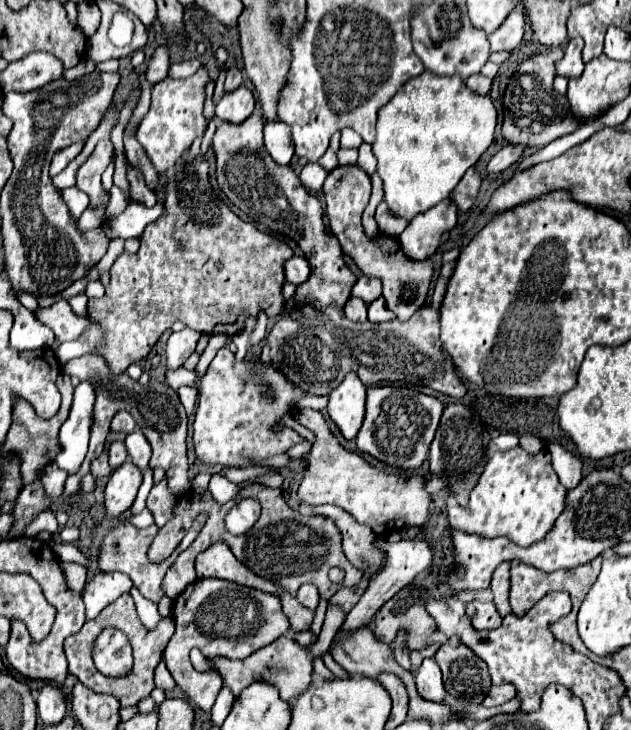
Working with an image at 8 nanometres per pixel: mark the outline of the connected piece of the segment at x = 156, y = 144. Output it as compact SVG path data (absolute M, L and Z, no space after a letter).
M200 68L190 78L176 80L168 76L166 80L160 80L152 86L152 106L136 130L136 140L146 150L146 156L150 158L158 174L174 168L174 164L190 148L190 144L206 134L208 120L204 118L204 84L208 80L210 78L206 68Z

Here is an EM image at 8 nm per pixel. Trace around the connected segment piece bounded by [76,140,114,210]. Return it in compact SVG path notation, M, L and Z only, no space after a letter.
M102 140L98 142L98 146L94 148L94 152L88 156L88 160L78 168L76 172L76 186L88 194L90 198L90 210L96 208L106 208L110 194L102 188L102 172L106 170L110 158L112 158L112 142L110 140Z

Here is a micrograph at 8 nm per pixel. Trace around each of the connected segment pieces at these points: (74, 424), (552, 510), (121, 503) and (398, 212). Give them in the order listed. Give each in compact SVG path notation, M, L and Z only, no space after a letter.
M92 380L80 382L74 392L70 416L60 428L58 440L60 440L62 452L54 460L58 464L58 468L66 470L68 474L76 474L80 470L84 456L86 456L92 414L94 414L94 402L96 402L96 392L94 392Z
M512 448L508 452L496 452L488 460L466 506L448 504L448 520L462 532L484 538L506 536L514 544L526 548L544 540L554 528L556 518L562 514L566 494L568 490L560 484L546 448L538 456L526 456L522 448Z
M128 460L124 468L112 472L106 490L104 490L104 514L112 520L118 520L136 498L136 492L142 484L142 472Z
M424 72L412 80L408 80L396 96L380 108L376 122L376 140L374 140L374 156L378 158L376 172L384 182L384 200L394 216L412 220L416 214L436 206L456 188L464 172L478 162L478 158L486 152L486 148L494 140L496 128L496 108L488 96L478 96L470 92L460 80L460 76L436 76L432 72Z

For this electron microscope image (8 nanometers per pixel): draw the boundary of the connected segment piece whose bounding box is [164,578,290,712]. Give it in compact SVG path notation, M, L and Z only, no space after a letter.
M220 578L194 580L174 600L174 622L176 622L176 632L164 650L164 660L172 678L182 688L186 698L204 712L212 710L216 696L222 688L222 680L214 672L202 674L192 668L188 658L192 648L200 648L206 658L212 656L246 658L252 652L268 646L282 634L286 634L290 628L288 616L284 614L280 604L280 596L256 588L246 588L242 584Z

